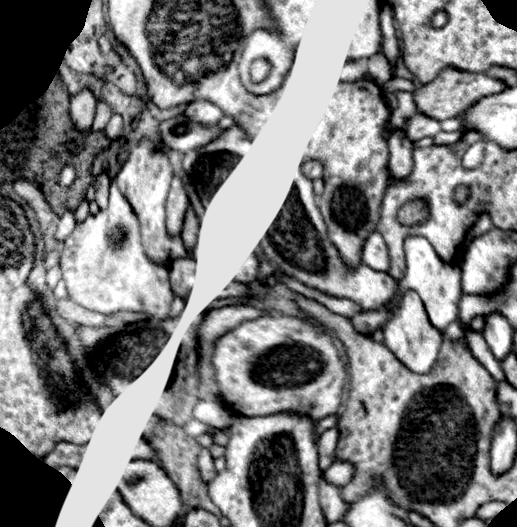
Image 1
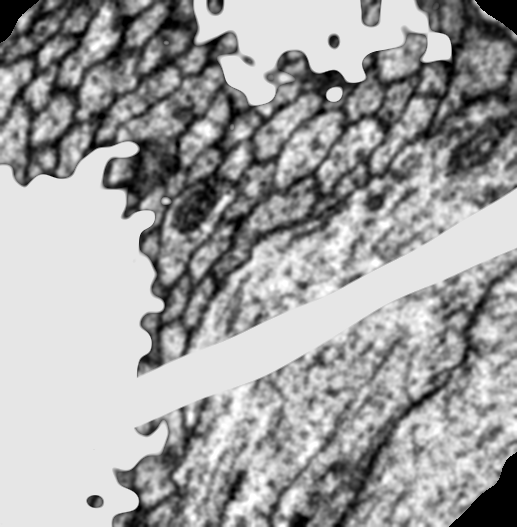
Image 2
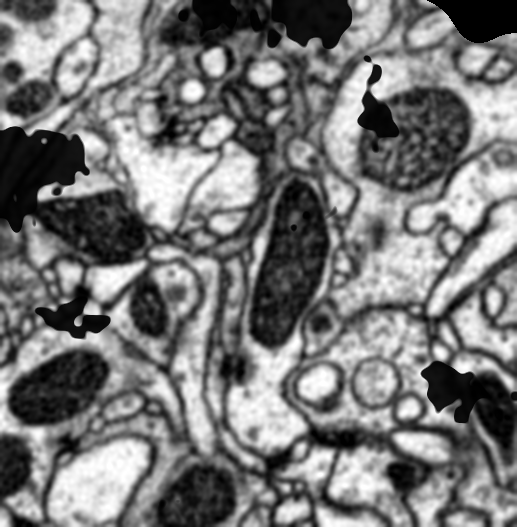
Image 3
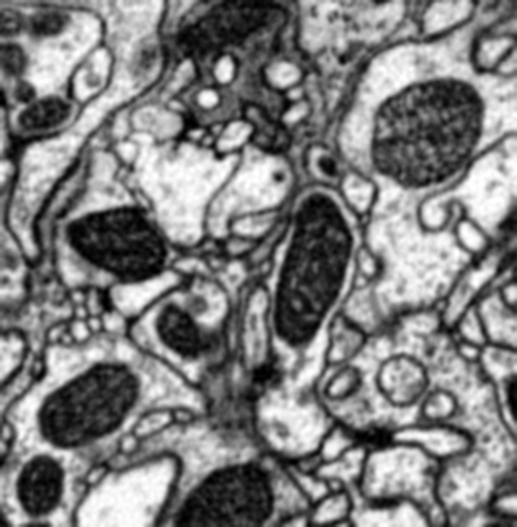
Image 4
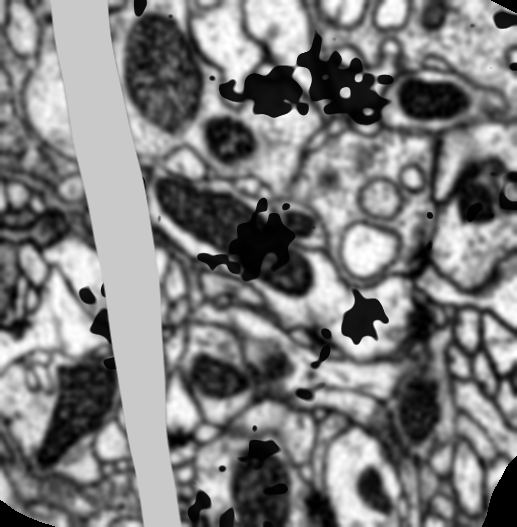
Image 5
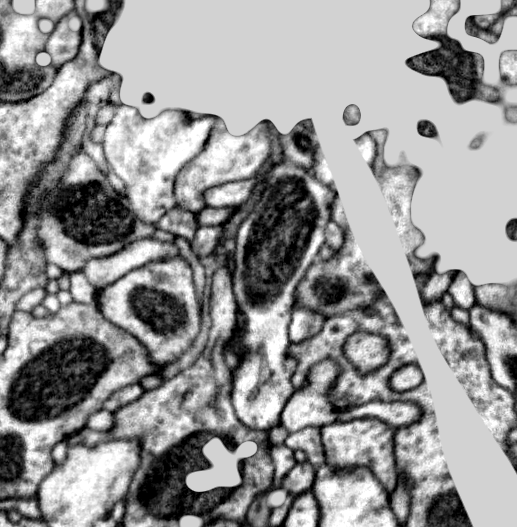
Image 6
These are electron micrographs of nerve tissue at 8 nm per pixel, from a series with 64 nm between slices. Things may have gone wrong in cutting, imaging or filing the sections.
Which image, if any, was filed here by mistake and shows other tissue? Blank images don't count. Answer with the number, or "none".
2

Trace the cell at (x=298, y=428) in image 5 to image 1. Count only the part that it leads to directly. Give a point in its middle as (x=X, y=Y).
(x=327, y=443)

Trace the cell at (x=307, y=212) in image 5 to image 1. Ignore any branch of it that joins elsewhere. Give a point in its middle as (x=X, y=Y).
(x=376, y=254)

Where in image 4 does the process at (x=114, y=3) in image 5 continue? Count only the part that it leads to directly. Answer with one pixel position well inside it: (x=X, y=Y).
(x=491, y=49)

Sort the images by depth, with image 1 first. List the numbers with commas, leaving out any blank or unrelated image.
1, 6, 4, 3, 5

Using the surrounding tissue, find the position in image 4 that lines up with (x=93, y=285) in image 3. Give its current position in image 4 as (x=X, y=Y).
(x=115, y=300)

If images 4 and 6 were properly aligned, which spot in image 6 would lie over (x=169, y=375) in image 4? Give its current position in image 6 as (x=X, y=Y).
(x=137, y=345)

